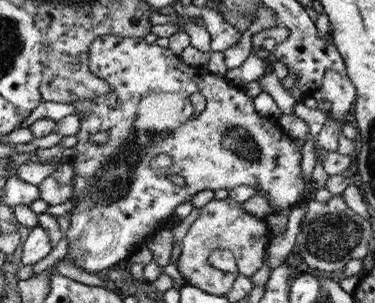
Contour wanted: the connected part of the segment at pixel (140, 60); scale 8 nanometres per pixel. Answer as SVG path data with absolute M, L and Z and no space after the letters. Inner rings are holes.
M100 35L97 39L94 39L92 46L89 49L89 70L100 79L109 83L110 92L106 96L96 96L96 98L90 98L88 100L76 100L76 102L70 102L68 105L75 107L74 114L78 114L81 119L81 128L77 133L78 143L74 146L78 150L78 156L74 158L70 164L75 167L76 175L74 176L74 193L70 200L76 200L78 203L72 211L68 213L70 227L66 233L68 242L69 261L74 263L77 268L82 271L94 274L104 273L111 267L120 266L126 264L126 260L131 256L132 252L137 250L141 245L145 244L145 240L149 239L153 234L161 229L171 217L174 216L174 209L182 203L188 203L199 192L205 189L211 189L213 192L216 189L227 189L230 191L236 186L256 186L257 194L266 197L268 201L277 209L277 212L286 208L292 208L299 199L303 197L303 191L307 188L307 183L303 178L303 155L299 145L294 141L292 137L286 134L275 119L271 117L262 117L254 109L254 99L245 95L242 88L236 86L230 86L224 77L220 78L214 76L210 70L204 67L194 67L181 60L179 55L174 54L170 48L162 48L156 44L150 45L142 38L124 38L121 36ZM193 93L200 93L206 98L206 107L198 117L194 118L194 107L190 101L190 95ZM97 131L106 131L109 134L109 140L106 144L93 144L90 142L90 135ZM159 153L166 153L172 157L172 164L170 167L157 169L151 164L154 163L156 156ZM168 171L177 173L180 177L184 178L187 183L184 188L172 183L168 178Z

